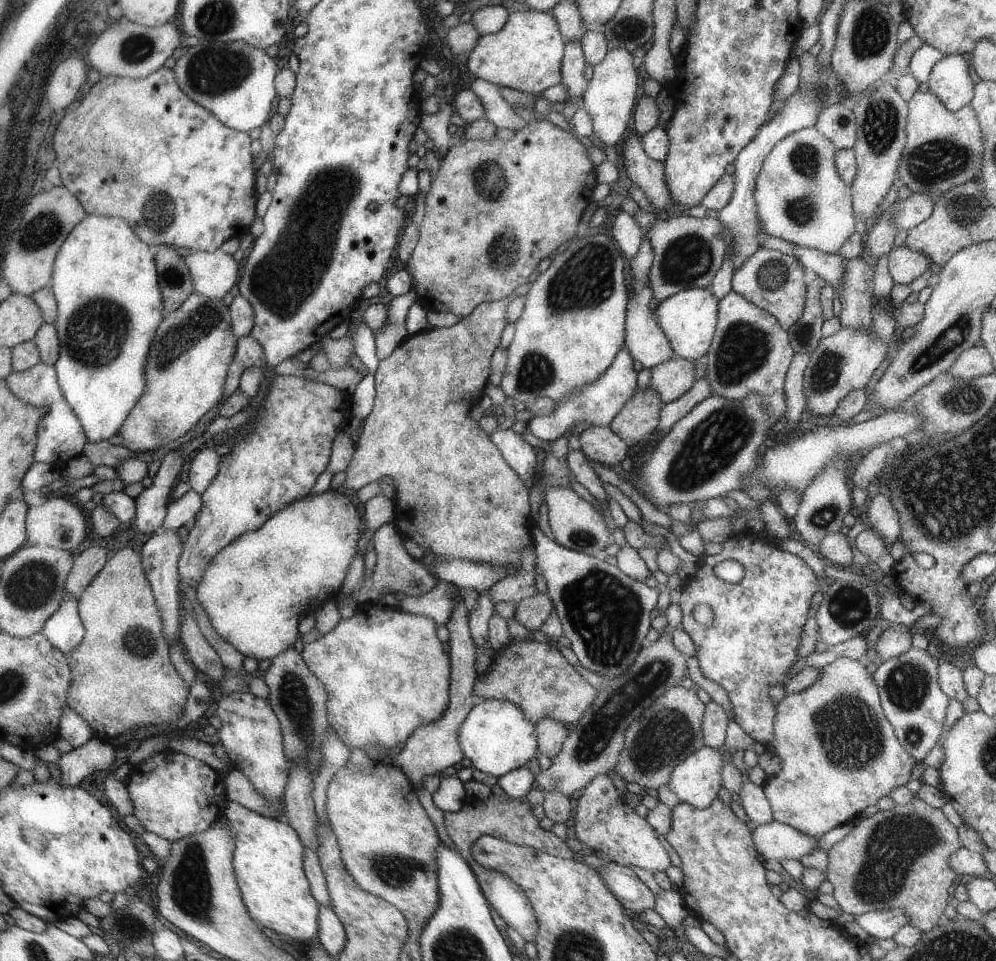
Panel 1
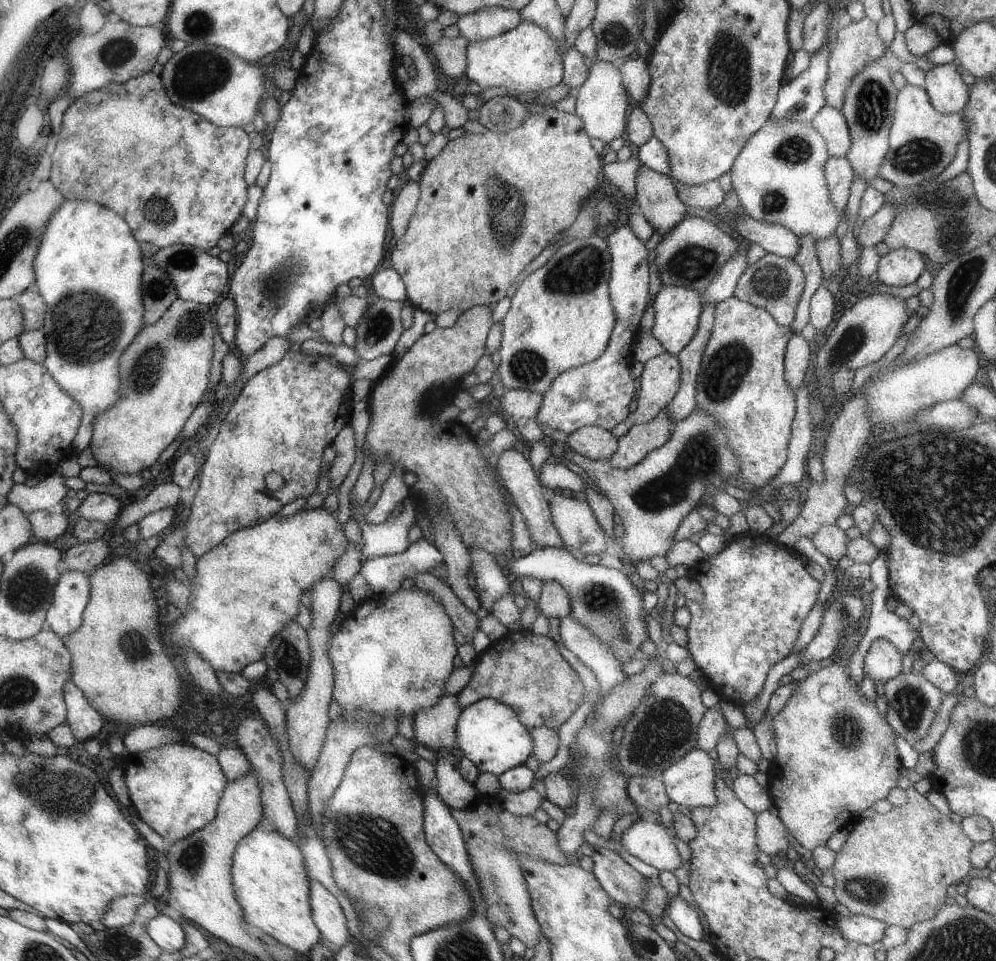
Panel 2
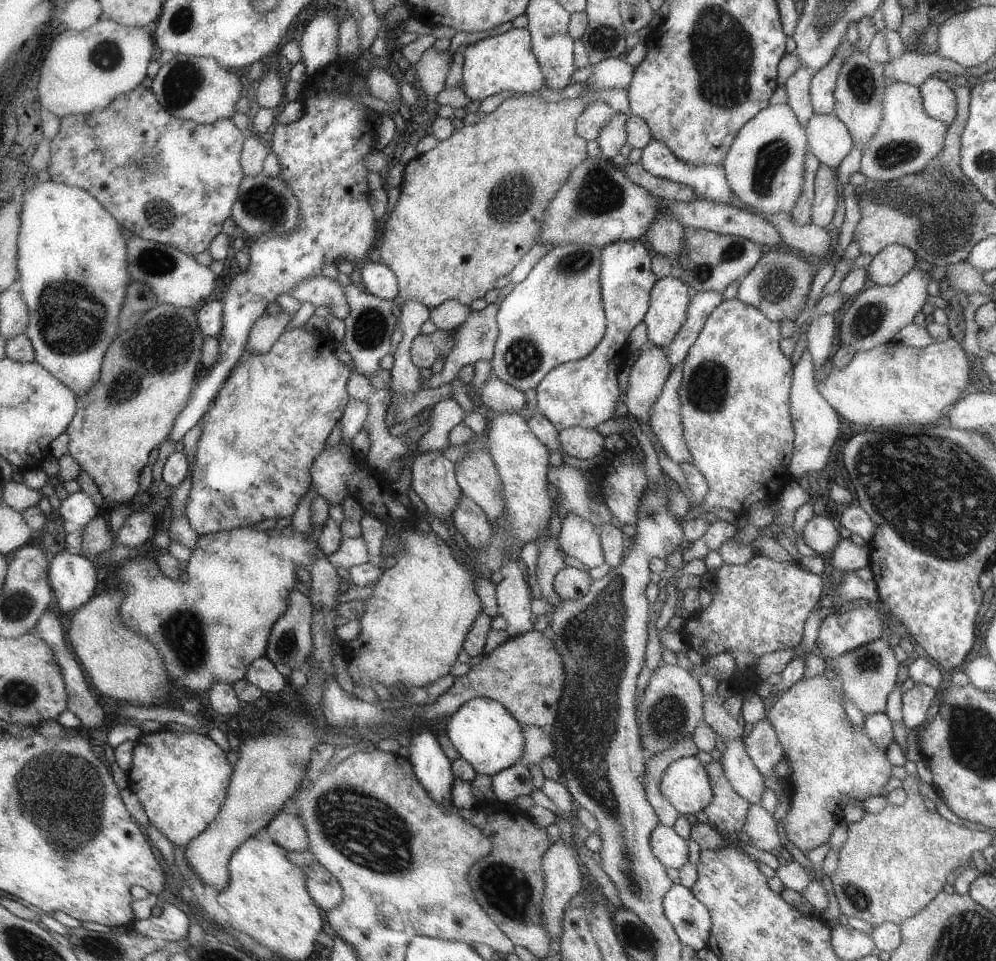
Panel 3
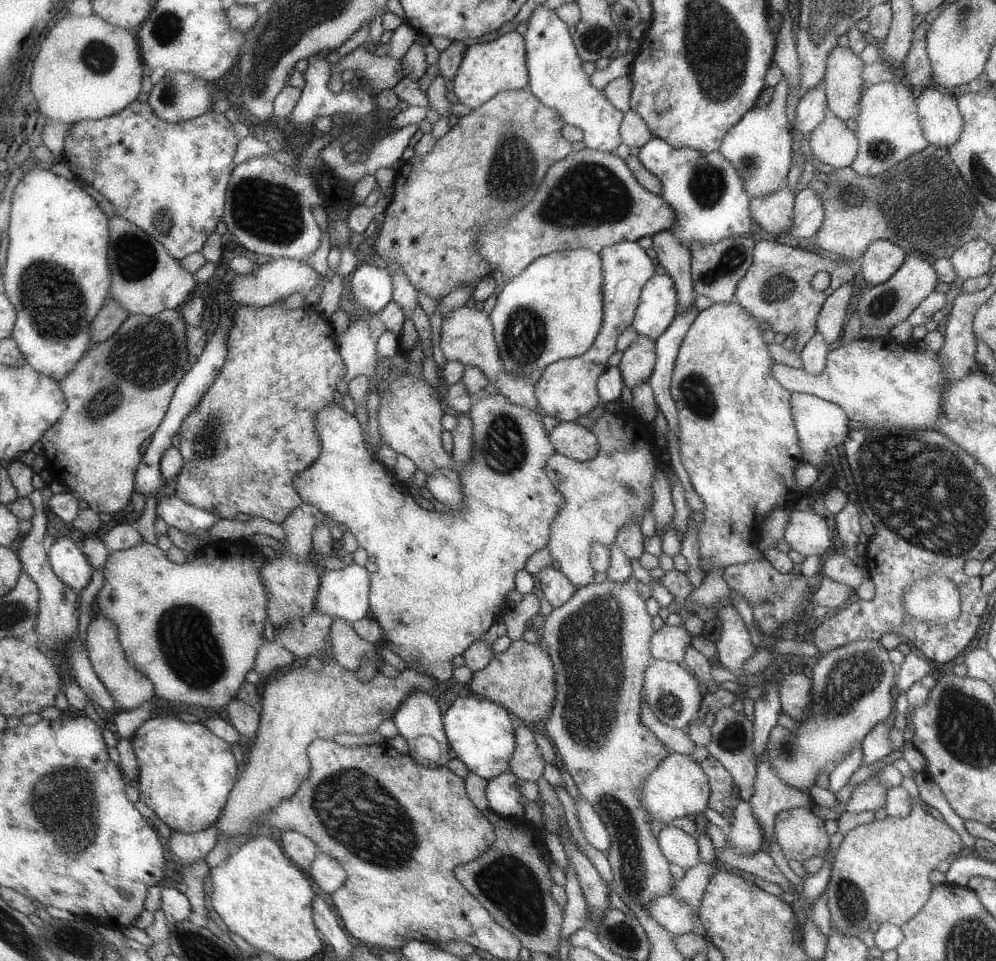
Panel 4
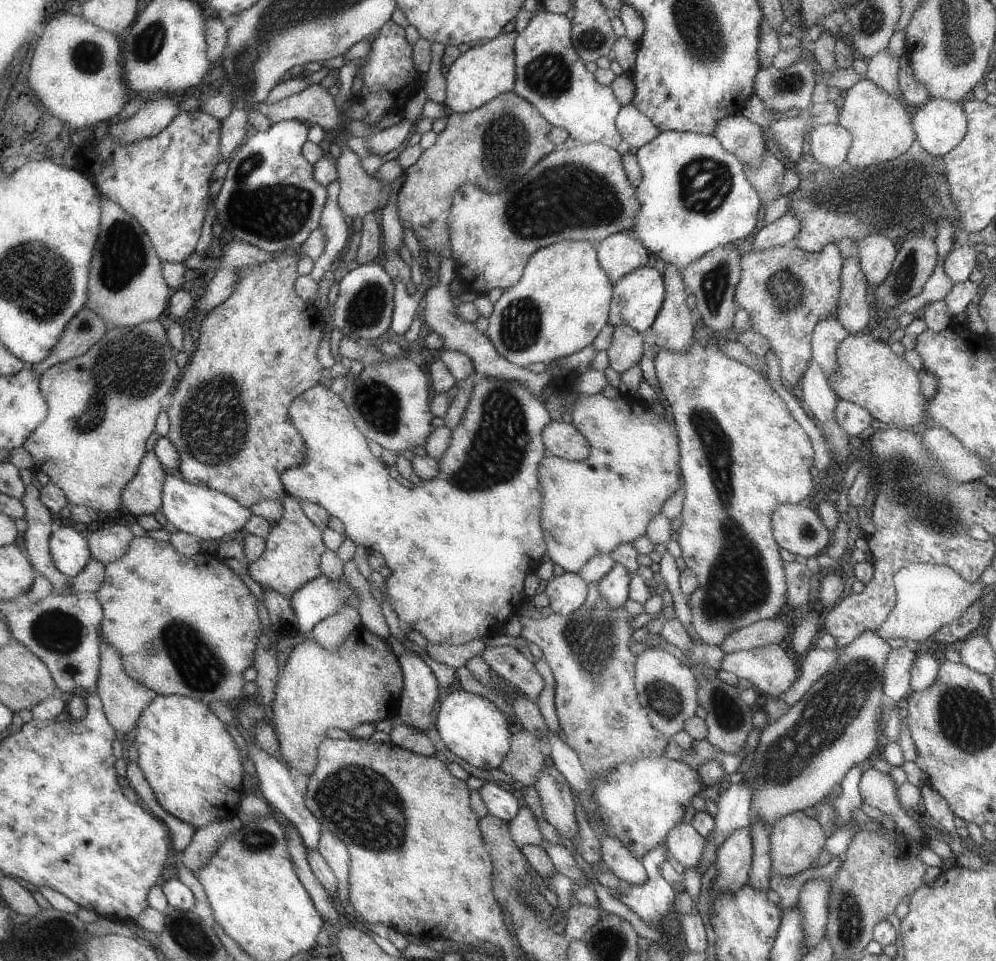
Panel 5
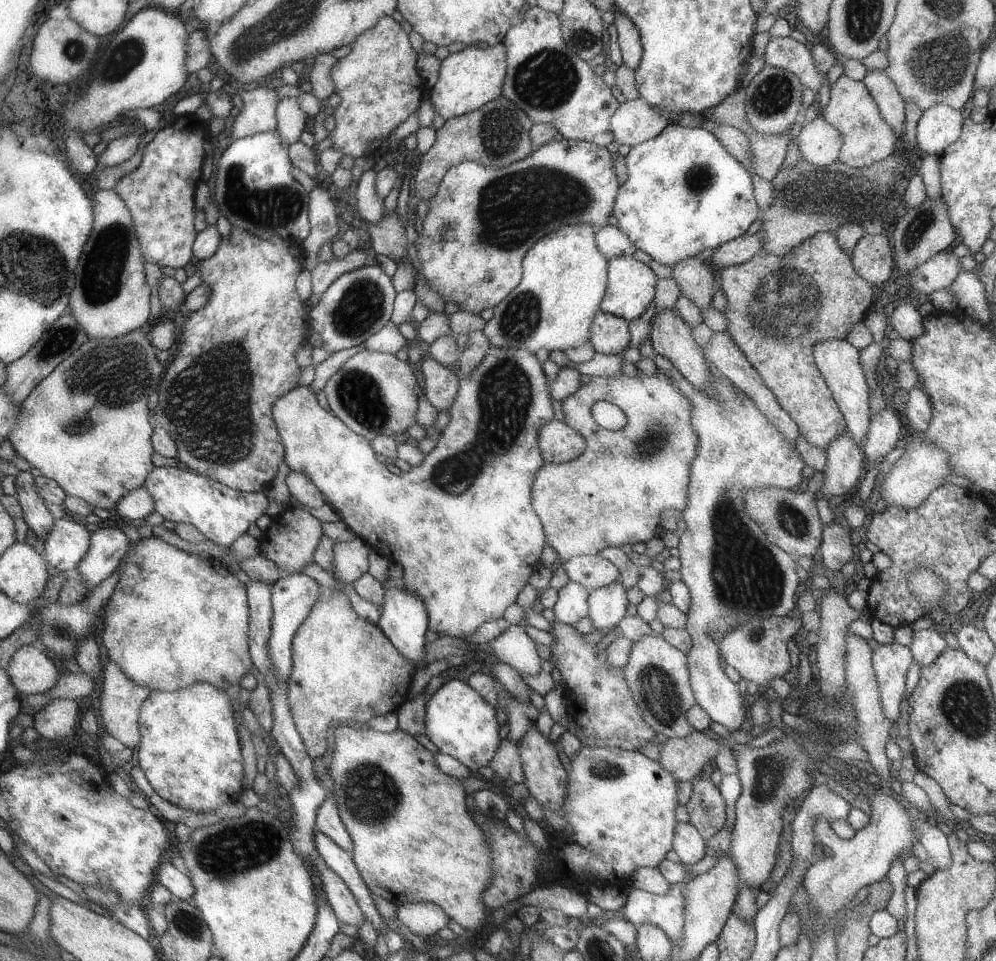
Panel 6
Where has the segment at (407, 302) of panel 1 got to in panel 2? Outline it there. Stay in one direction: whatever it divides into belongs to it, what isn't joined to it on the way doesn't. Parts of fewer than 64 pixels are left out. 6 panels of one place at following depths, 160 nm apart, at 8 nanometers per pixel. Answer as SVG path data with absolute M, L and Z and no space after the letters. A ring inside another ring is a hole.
M379 298L369 307L369 310L366 310L361 322L354 326L356 340L353 350L358 358L372 361L380 356L391 354L395 350L395 346L399 342L399 335L403 334L406 329L402 321L403 307L404 302Z

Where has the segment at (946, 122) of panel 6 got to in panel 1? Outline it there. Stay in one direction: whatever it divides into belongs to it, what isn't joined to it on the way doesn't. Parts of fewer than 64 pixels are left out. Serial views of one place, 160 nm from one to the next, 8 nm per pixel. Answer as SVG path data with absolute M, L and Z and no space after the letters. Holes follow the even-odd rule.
M955 53L943 55L931 68L924 88L939 98L948 111L968 105L974 92L967 60Z

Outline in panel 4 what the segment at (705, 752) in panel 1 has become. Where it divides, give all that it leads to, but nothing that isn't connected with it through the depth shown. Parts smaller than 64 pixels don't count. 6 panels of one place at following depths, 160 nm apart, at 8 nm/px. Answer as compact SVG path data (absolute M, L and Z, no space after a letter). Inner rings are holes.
M669 752L667 756L659 761L658 766L646 782L639 789L640 807L643 807L648 814L648 819L662 818L665 822L671 819L689 816L689 812L703 811L709 794L707 786L708 778L695 762L691 762L687 755Z

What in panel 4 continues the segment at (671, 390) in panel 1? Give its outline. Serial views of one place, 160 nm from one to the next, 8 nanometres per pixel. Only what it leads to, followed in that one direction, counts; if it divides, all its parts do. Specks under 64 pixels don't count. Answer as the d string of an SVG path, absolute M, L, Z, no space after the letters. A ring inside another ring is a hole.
M639 335L621 354L617 368L622 376L622 383L627 388L635 389L652 376L656 364L655 342Z

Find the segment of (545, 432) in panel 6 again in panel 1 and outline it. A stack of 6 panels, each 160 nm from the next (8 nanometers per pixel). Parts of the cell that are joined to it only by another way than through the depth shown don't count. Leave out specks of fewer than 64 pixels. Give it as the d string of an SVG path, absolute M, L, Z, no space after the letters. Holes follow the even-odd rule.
M591 425L578 434L580 449L588 460L611 466L630 455L630 449L619 435L607 427Z

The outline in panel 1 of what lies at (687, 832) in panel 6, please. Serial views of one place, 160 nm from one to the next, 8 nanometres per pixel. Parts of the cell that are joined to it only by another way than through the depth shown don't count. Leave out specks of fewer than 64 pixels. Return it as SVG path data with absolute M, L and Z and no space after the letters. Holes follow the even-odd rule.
M597 775L588 782L575 808L573 830L576 839L606 862L635 865L649 873L664 871L669 866L669 856L657 840L657 833L645 818L639 817L619 799L619 794L607 775Z

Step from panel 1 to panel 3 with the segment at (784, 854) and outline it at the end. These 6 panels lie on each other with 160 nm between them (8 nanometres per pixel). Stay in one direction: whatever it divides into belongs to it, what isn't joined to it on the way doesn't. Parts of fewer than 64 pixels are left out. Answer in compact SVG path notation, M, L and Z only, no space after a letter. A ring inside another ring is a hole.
M761 805L750 806L742 828L749 837L751 846L759 850L775 852L781 847L780 827L772 814Z

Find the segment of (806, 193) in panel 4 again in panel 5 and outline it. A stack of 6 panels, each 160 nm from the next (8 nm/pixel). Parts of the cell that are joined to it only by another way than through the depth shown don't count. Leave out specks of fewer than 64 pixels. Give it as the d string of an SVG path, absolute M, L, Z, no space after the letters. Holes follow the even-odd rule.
M789 209L773 222L759 228L751 243L743 245L743 251L760 251L773 245L790 245L800 231L801 225L796 212Z

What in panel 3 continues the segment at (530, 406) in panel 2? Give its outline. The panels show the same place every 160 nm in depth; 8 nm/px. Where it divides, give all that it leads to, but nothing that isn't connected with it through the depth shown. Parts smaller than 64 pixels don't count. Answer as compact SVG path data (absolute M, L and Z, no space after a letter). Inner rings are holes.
M493 375L482 387L480 398L485 406L492 409L495 414L519 414L527 404L527 394L524 390L514 387L512 384Z

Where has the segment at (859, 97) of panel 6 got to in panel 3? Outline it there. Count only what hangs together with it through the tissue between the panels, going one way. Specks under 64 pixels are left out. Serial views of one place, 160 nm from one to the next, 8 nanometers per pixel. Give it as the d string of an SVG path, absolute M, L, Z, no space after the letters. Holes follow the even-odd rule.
M897 81L886 88L882 98L882 120L880 128L862 149L859 172L872 181L892 181L906 175L919 173L942 150L948 126L926 113L922 106L922 95L915 85Z

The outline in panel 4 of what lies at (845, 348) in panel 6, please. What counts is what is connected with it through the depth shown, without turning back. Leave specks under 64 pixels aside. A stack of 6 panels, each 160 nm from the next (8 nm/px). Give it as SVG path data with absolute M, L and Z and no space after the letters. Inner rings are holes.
M853 281L845 282L826 298L822 309L818 312L816 330L821 333L828 348L833 346L835 338L841 337L844 328L843 318L851 296L853 296Z

